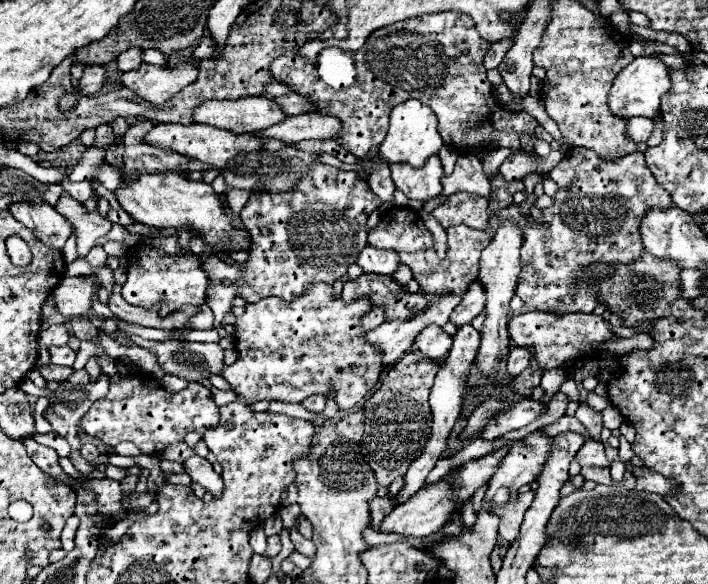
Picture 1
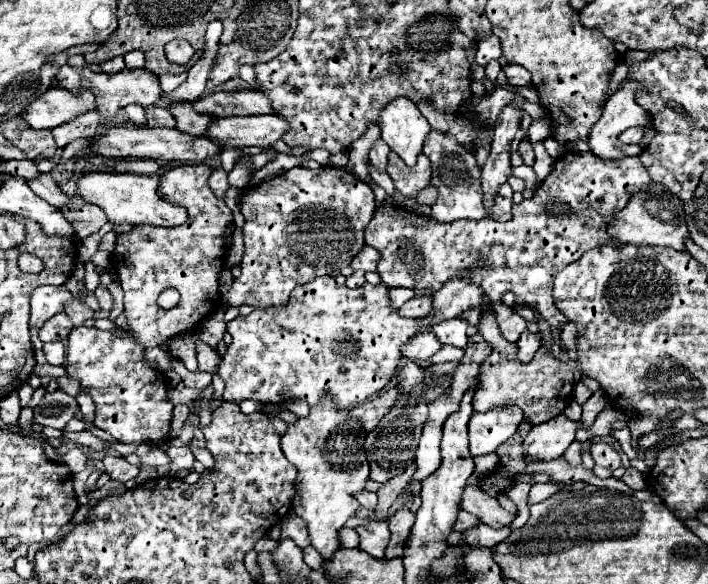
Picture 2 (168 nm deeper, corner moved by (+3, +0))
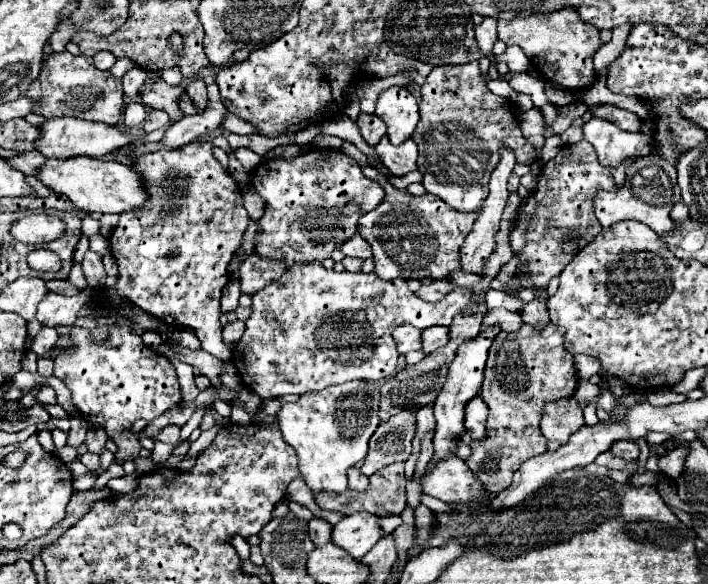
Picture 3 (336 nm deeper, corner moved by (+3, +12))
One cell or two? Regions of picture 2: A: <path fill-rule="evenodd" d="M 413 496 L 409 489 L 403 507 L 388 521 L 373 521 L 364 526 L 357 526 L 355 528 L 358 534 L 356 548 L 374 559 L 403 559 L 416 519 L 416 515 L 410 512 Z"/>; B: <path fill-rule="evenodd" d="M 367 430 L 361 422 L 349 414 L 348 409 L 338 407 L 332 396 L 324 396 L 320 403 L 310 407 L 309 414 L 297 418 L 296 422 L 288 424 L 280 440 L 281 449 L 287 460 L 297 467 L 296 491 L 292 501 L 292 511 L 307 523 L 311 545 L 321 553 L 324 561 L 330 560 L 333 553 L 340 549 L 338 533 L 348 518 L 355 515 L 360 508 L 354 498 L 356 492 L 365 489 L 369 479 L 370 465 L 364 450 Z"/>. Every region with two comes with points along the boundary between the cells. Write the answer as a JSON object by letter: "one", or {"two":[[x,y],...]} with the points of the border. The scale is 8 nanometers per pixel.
{"A":{"two":[[388,521],[387,525],[390,536],[383,552],[384,558]]},"B":"one"}

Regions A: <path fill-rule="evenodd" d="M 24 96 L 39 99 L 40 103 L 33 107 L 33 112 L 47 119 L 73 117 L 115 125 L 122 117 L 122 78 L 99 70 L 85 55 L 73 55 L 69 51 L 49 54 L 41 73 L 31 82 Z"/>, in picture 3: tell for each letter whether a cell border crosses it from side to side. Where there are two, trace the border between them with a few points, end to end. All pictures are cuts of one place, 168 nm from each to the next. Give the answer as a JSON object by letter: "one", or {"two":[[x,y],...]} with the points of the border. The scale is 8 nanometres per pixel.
{"A":"one"}

